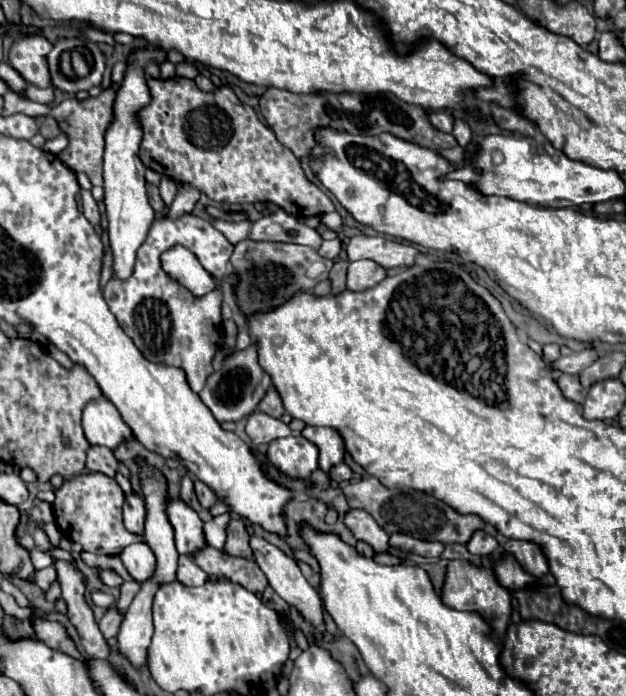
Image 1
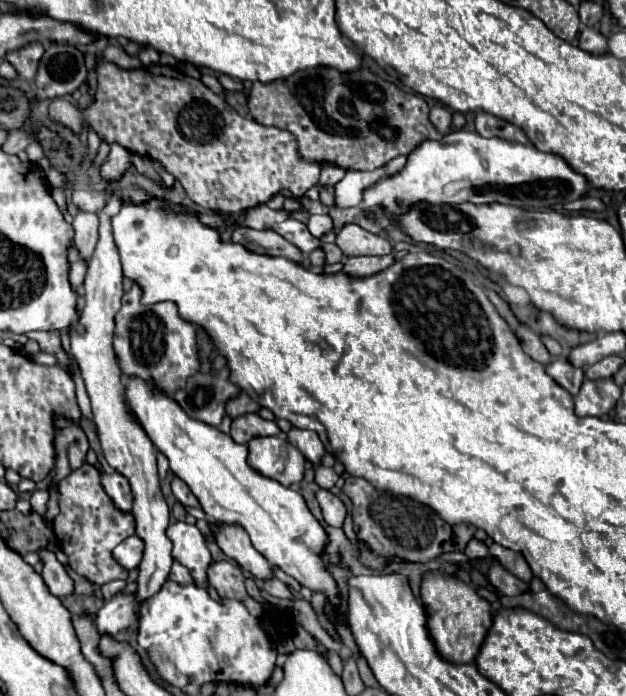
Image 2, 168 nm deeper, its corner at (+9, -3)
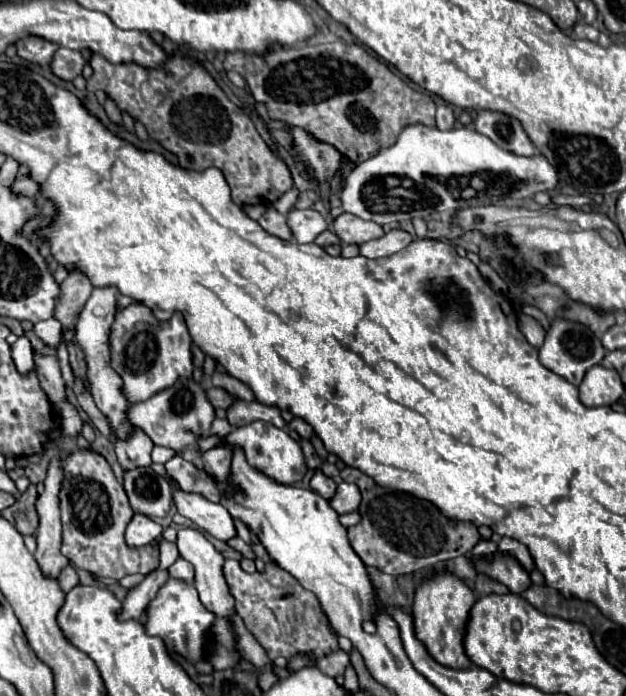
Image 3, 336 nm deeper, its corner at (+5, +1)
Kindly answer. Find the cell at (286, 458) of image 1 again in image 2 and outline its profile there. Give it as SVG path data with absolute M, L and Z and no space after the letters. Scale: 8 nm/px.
M257 436L255 440L249 440L247 446L247 462L259 474L277 480L283 486L291 486L303 480L305 456L285 438Z

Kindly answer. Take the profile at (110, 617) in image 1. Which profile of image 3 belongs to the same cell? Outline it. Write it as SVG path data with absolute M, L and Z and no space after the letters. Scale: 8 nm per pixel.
M155 570L143 578L141 584L131 588L123 600L123 606L119 610L119 620L139 620L147 608L147 604L155 598L157 590L167 580L167 570Z

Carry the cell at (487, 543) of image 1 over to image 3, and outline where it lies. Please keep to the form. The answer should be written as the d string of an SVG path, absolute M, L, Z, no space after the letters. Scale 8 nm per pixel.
M481 540L471 552L473 556L491 556L497 550L497 544L493 540Z

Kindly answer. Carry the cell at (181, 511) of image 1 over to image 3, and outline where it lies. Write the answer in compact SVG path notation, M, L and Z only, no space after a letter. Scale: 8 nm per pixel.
M179 528L177 530L177 548L179 548L179 554L181 558L185 558L187 562L193 564L195 568L195 588L199 592L199 598L203 602L203 606L211 612L215 612L215 616L225 616L225 618L231 618L235 614L235 608L233 608L233 596L229 594L229 586L223 578L223 572L221 572L221 566L223 566L223 556L215 550L215 546L195 528Z

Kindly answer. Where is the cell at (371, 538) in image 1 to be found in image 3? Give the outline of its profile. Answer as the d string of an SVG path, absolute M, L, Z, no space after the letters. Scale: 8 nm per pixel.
M315 470L315 476L311 478L311 488L313 488L317 494L321 494L325 500L331 500L331 498L335 496L337 484L335 484L331 478L327 478L321 470Z

